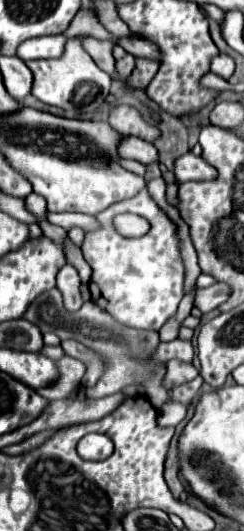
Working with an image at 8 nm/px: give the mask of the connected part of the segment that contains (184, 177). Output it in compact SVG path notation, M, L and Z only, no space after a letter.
M187 152L175 160L175 180L177 182L213 180L215 176L217 176L215 170L203 158L193 156L191 152Z

